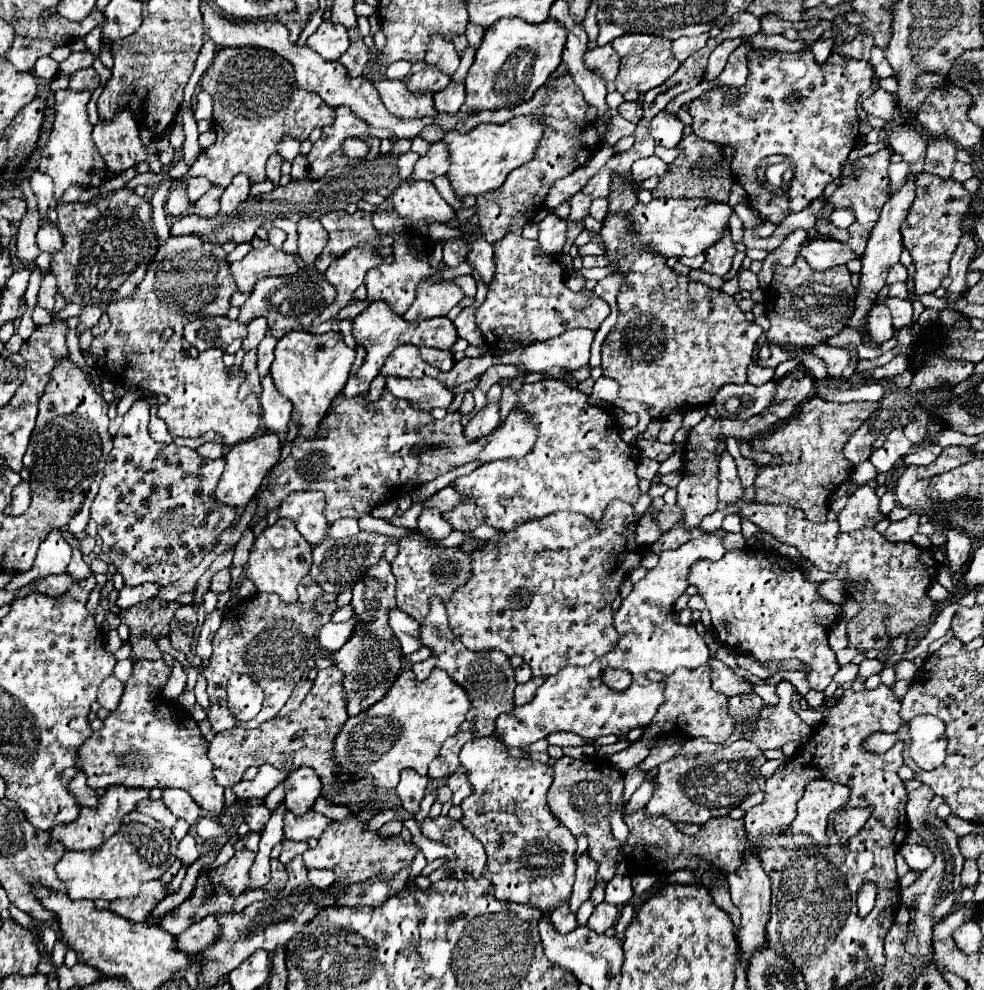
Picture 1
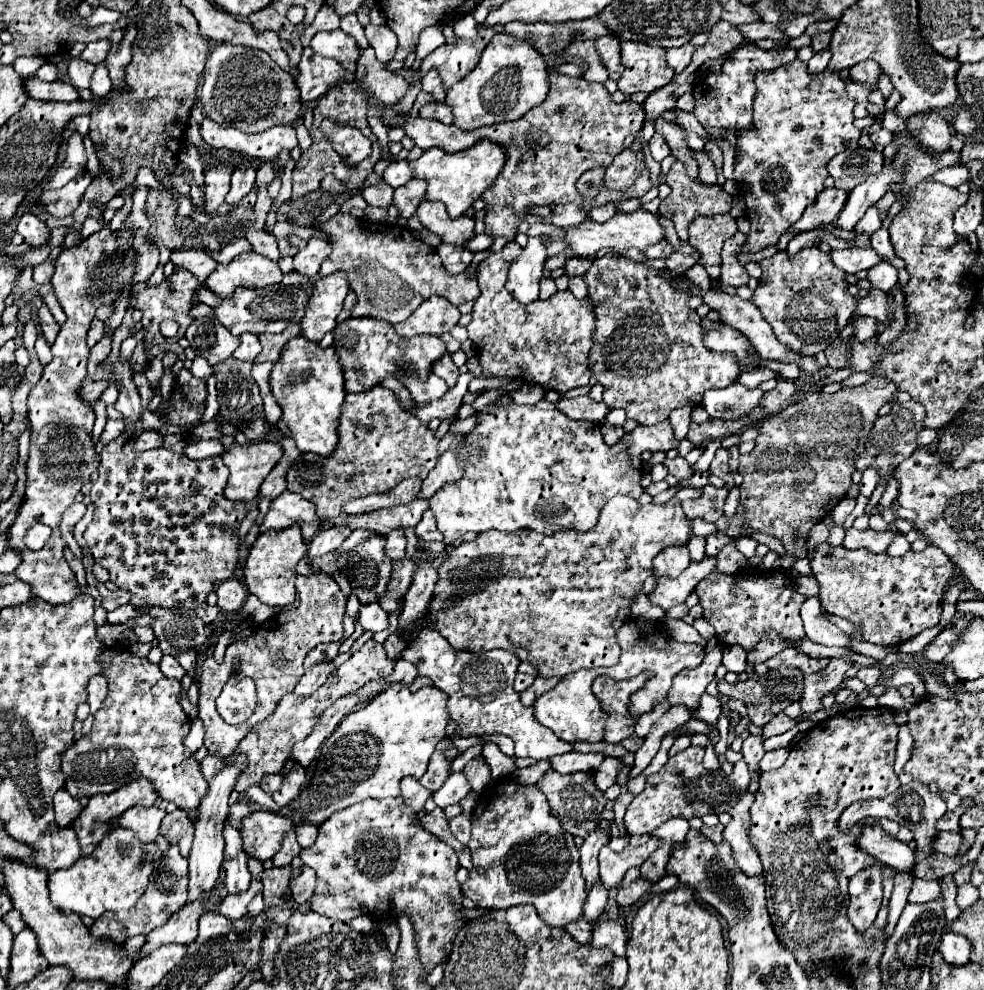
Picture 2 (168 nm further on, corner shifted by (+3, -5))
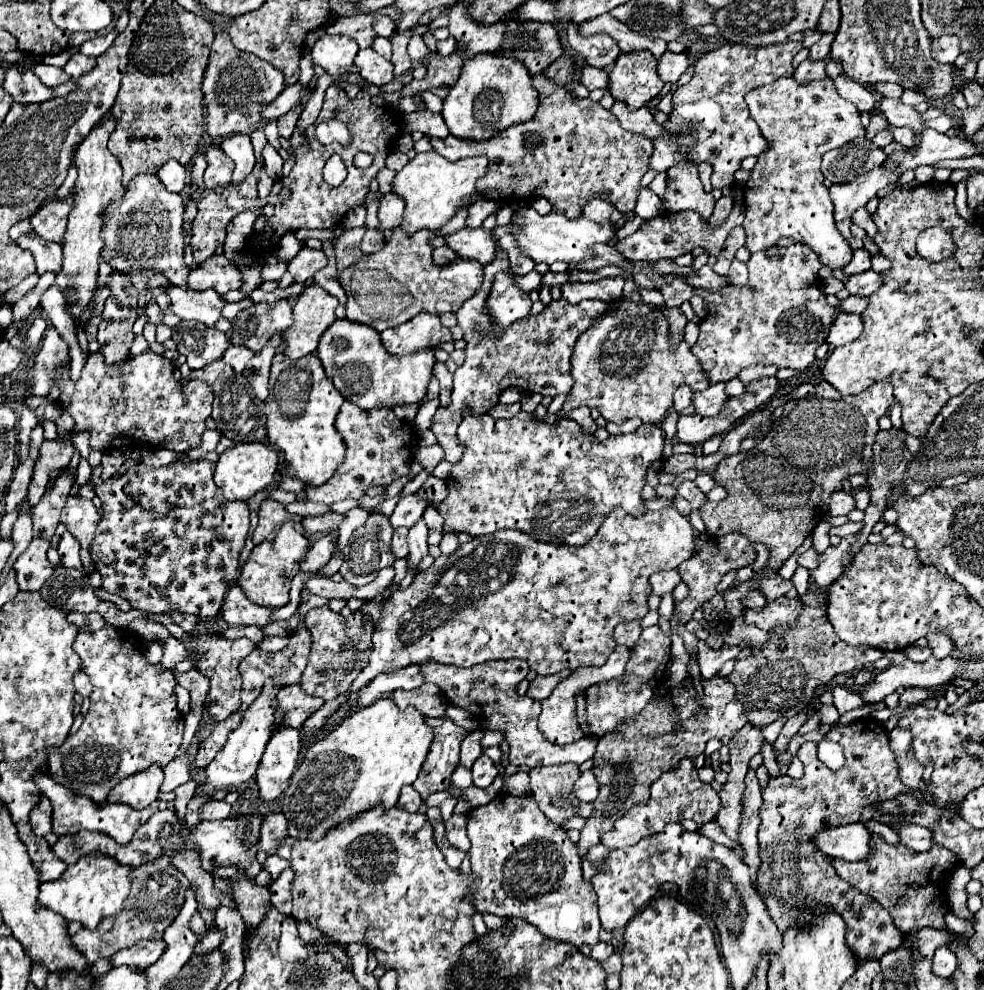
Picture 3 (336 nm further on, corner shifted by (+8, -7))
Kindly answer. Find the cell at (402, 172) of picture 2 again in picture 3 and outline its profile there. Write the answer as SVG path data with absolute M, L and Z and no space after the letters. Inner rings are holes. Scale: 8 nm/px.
M385 167L385 169L381 169L381 171L377 173L377 181L379 181L379 193L381 193L381 195L389 193L393 177L395 177L395 171L391 171L391 169L387 169L387 167Z

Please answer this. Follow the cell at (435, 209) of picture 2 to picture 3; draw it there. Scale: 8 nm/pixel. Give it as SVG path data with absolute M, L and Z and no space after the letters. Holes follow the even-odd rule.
M461 229L447 239L447 245L459 255L467 259L475 259L481 265L487 265L495 259L495 253L499 251L497 239L487 229Z

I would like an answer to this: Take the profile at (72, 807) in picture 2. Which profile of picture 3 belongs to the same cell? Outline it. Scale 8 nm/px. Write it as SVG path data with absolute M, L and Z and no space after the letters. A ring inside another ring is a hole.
M41 797L39 803L31 809L29 813L29 823L33 827L33 833L35 835L47 835L51 833L51 803L47 797Z

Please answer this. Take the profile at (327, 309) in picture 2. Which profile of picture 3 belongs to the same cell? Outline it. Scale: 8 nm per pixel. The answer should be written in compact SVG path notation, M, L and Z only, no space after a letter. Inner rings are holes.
M319 285L305 287L293 307L293 325L283 333L285 355L289 359L301 359L317 349L323 331L337 319L337 303Z

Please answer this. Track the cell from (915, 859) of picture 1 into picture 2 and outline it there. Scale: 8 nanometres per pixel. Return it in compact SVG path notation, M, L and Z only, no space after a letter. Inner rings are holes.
M864 827L860 839L856 841L868 855L874 855L880 863L894 867L900 873L910 873L916 865L914 851L892 837L886 837L884 831L876 827Z

